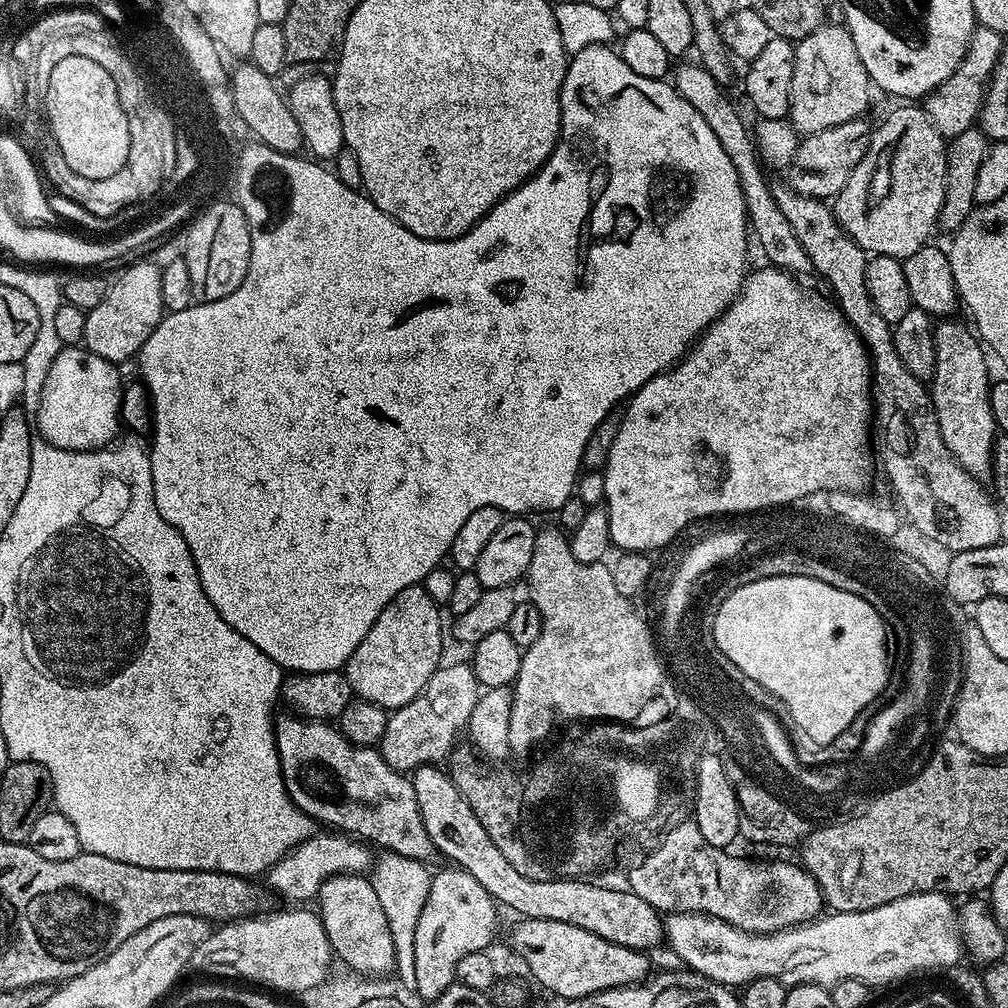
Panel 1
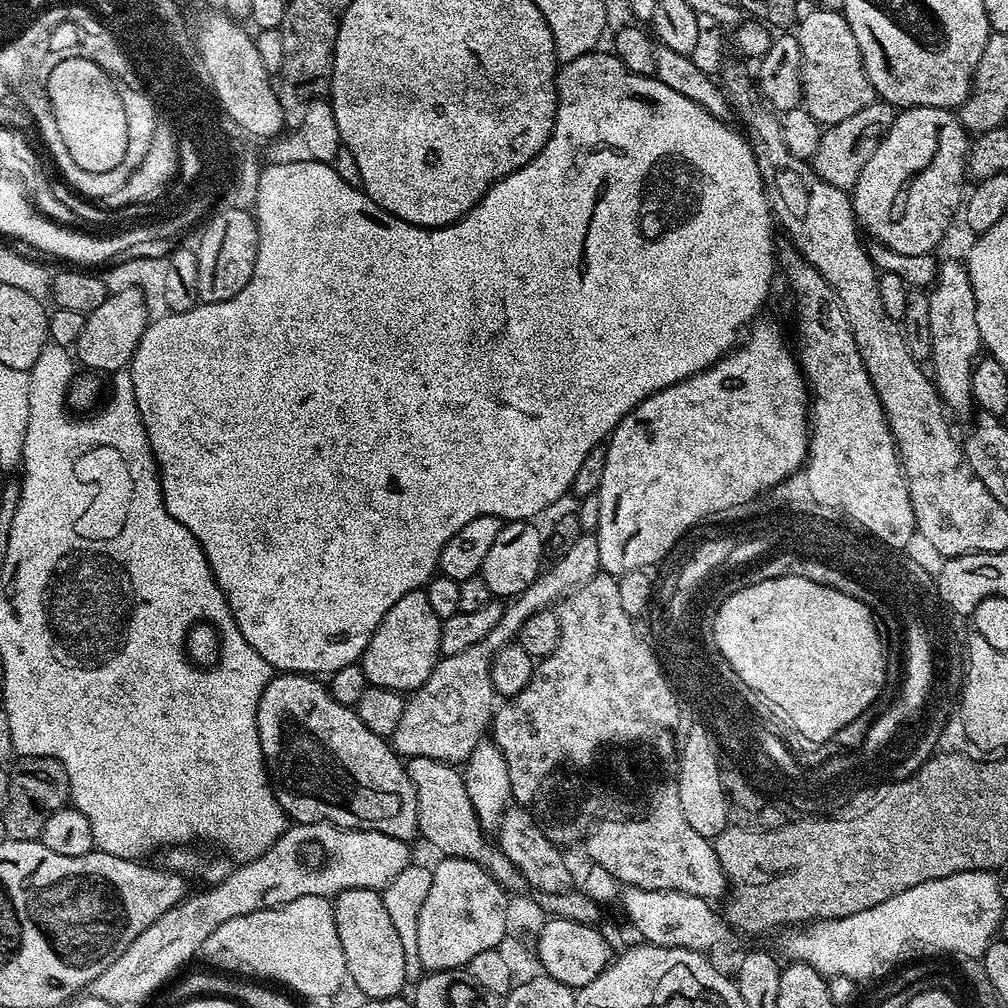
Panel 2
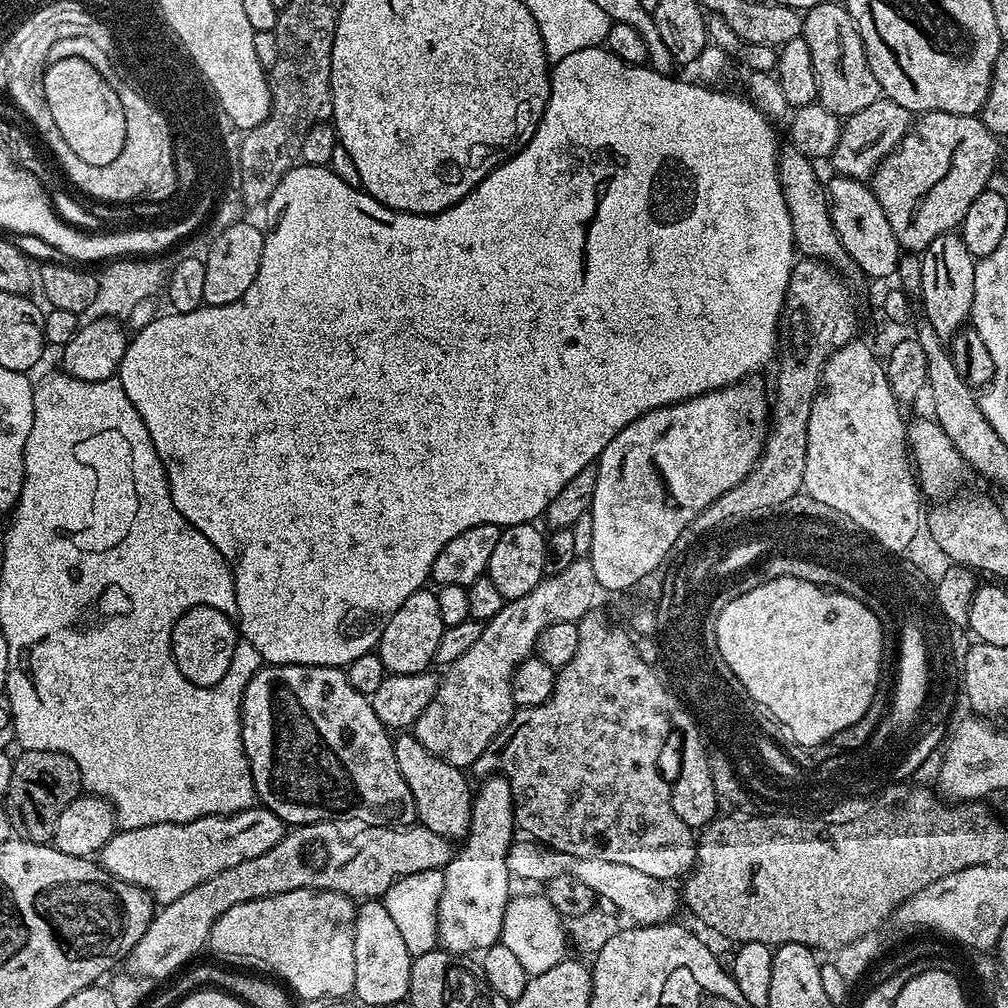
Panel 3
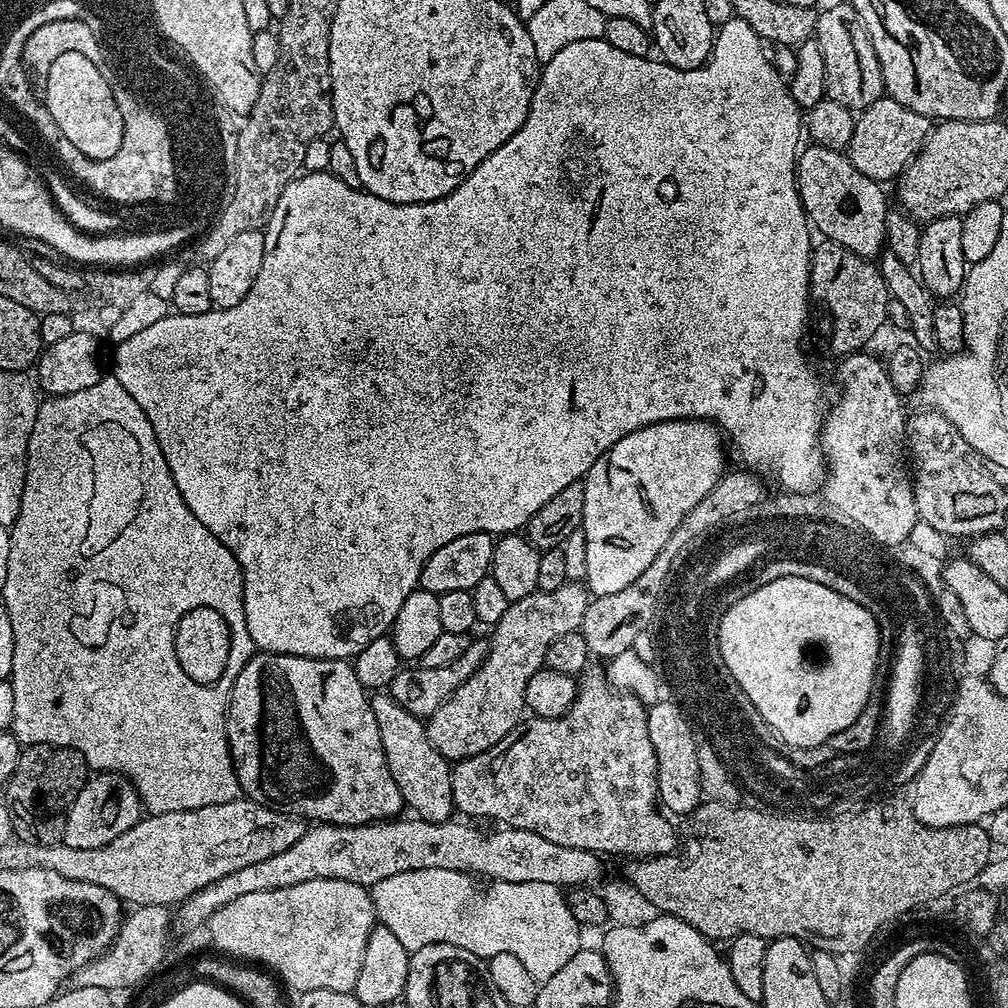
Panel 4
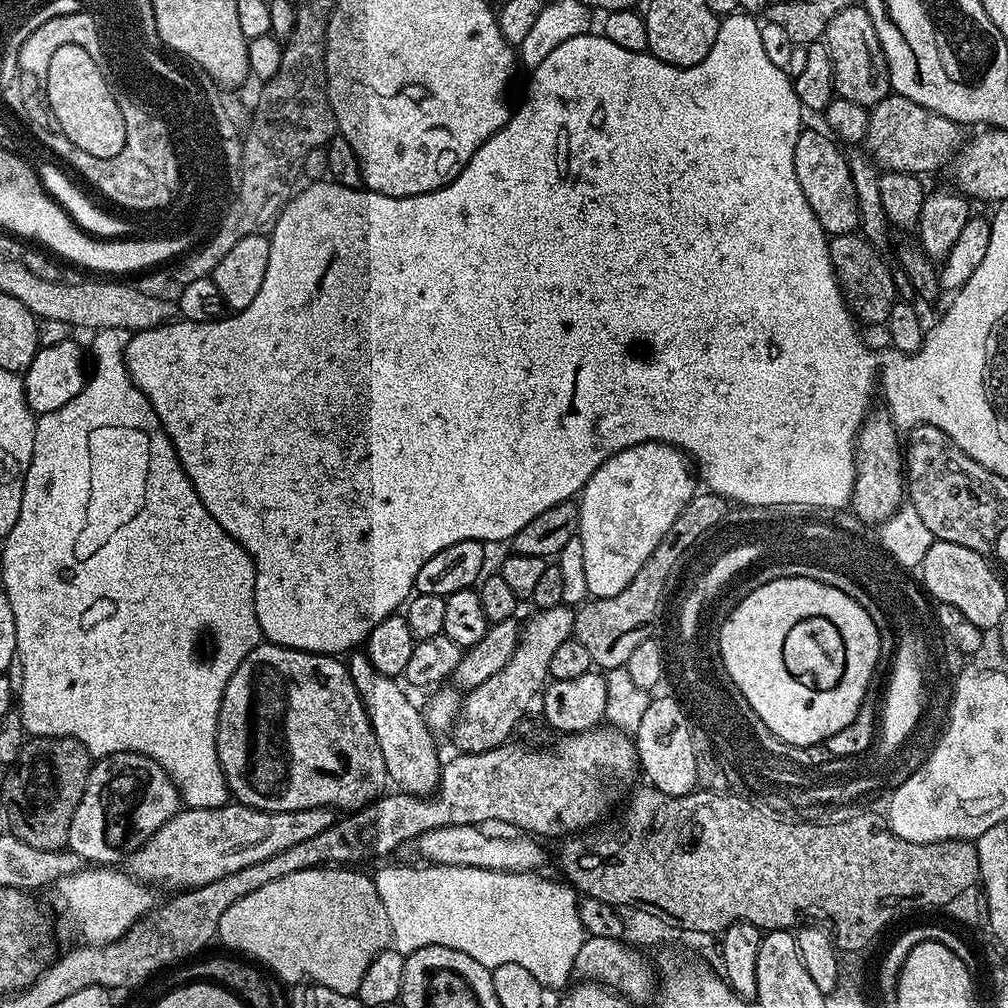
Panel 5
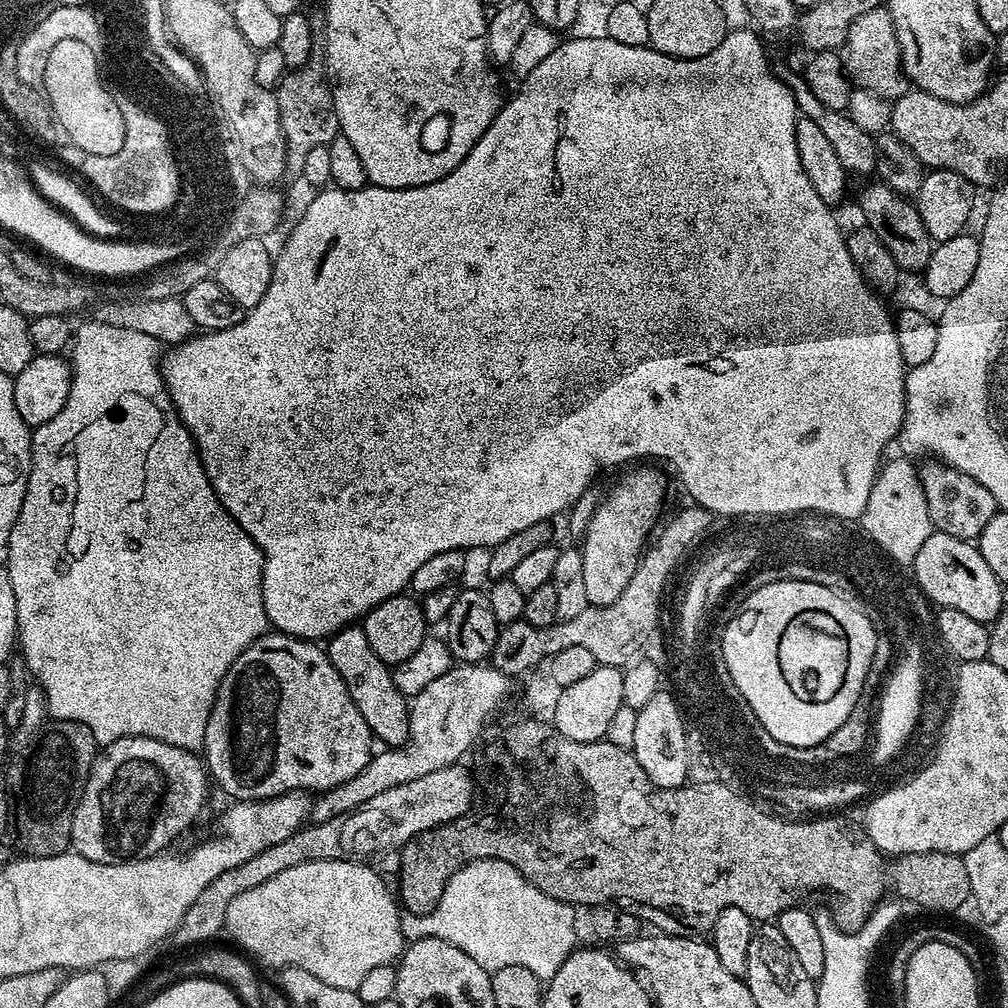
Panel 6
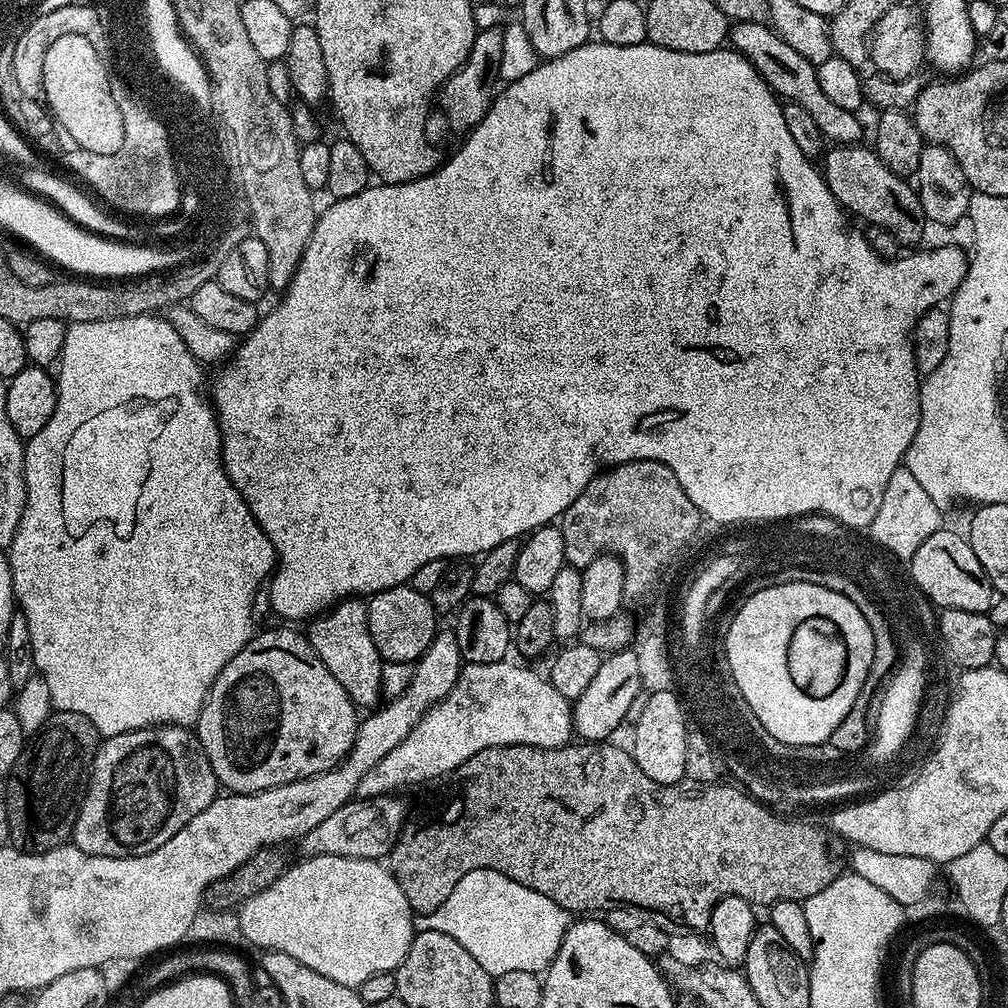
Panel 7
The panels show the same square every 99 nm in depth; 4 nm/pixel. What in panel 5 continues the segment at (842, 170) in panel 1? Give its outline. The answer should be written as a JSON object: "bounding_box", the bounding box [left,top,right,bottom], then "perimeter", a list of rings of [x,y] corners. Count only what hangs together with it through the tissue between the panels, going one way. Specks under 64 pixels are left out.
{"bounding_box":[867,94,966,174],"perimeter":[[[889,94],[882,102],[872,105],[868,113],[867,151],[881,169],[889,172],[907,172],[923,174],[936,172],[943,164],[951,165],[955,161],[966,136],[963,136],[961,125],[950,118],[942,118],[942,114],[934,114],[934,110],[926,110],[926,106],[918,106],[918,102],[910,102],[910,98],[902,98]]]}

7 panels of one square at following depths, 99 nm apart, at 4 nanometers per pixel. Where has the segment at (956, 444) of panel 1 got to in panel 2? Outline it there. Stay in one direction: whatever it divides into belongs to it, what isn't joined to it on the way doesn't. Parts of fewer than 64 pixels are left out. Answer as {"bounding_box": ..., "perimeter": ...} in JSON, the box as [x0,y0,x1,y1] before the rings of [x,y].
{"bounding_box":[926,260,982,412],"perimeter":[[[948,260],[936,269],[936,281],[930,285],[929,330],[926,340],[932,343],[932,368],[936,391],[944,401],[945,409],[968,412],[974,408],[972,398],[972,365],[981,355],[982,341],[978,330],[974,290],[970,286],[970,274],[963,263]]]}

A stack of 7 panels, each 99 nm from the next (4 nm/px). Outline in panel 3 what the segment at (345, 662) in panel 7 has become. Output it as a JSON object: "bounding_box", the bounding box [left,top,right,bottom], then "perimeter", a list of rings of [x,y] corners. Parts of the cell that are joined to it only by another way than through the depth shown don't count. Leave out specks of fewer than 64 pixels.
{"bounding_box":[392,734,474,842],"perimeter":[[[414,734],[397,735],[392,745],[394,758],[398,758],[398,770],[402,770],[402,778],[406,778],[410,794],[414,794],[419,827],[434,830],[434,834],[453,842],[463,841],[468,835],[474,795],[473,789],[468,789],[468,780],[464,777],[467,775],[461,769],[450,766],[450,762],[430,754],[430,750],[426,750]]]}

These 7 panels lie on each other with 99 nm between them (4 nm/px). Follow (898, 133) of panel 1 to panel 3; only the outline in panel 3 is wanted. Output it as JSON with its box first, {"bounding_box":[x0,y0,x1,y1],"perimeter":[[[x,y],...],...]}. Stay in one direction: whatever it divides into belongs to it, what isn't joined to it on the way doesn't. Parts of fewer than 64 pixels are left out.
{"bounding_box":[870,112,1001,253],"perimeter":[[[926,112],[913,123],[904,135],[904,141],[877,166],[876,173],[870,178],[872,193],[878,198],[878,206],[882,206],[882,214],[886,214],[886,222],[890,222],[890,230],[894,238],[898,238],[901,249],[923,253],[938,234],[946,234],[963,225],[970,202],[991,185],[988,183],[1000,160],[1000,144],[1001,141],[984,125],[979,115]]]}

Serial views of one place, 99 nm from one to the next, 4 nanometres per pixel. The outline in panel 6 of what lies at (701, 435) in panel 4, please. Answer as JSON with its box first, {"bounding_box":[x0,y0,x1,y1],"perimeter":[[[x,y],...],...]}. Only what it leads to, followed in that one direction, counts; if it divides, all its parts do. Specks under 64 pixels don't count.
{"bounding_box":[582,466,668,607],"perimeter":[[[636,466],[596,505],[588,531],[582,537],[582,567],[586,581],[586,598],[591,607],[606,606],[626,590],[626,582],[634,578],[634,570],[653,535],[652,527],[664,508],[664,491],[668,484],[656,468]]]}

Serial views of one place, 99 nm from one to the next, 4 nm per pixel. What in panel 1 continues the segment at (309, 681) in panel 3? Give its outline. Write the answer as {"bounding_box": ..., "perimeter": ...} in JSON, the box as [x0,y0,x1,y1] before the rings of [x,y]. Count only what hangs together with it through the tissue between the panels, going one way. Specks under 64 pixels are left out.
{"bounding_box":[275,714,434,861],"perimeter":[[[287,714],[275,721],[276,749],[288,796],[311,818],[332,830],[351,834],[380,850],[387,850],[411,860],[427,861],[434,849],[426,826],[418,814],[418,798],[414,798],[414,786],[405,773],[387,764],[375,747],[359,748],[344,737],[339,727],[322,720],[309,720],[295,714]]]}

